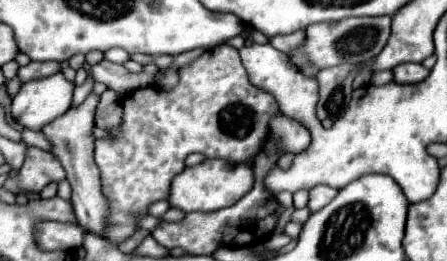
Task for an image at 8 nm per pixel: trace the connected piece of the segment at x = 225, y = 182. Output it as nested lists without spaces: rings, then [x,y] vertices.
[[[205,160],[193,168],[185,168],[171,182],[169,204],[171,208],[179,208],[185,214],[189,212],[215,212],[227,206],[233,206],[241,196],[245,196],[253,186],[253,170],[251,164],[233,166],[225,160]]]

